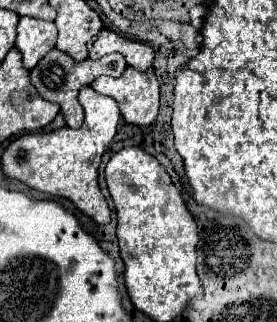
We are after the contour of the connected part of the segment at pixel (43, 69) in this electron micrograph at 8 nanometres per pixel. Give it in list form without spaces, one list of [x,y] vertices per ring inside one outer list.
[[[53,49],[49,51],[39,63],[35,69],[31,69],[31,83],[35,85],[35,89],[39,91],[41,97],[45,97],[47,101],[53,101],[53,103],[59,103],[61,105],[61,113],[65,117],[65,123],[67,127],[71,129],[77,129],[81,127],[83,123],[83,107],[79,105],[77,101],[77,93],[83,85],[91,85],[97,77],[101,75],[111,75],[111,77],[119,77],[123,71],[125,71],[125,59],[119,55],[119,53],[111,53],[111,55],[105,55],[97,61],[93,59],[85,59],[81,63],[73,61],[67,53],[59,51],[59,49]]]

